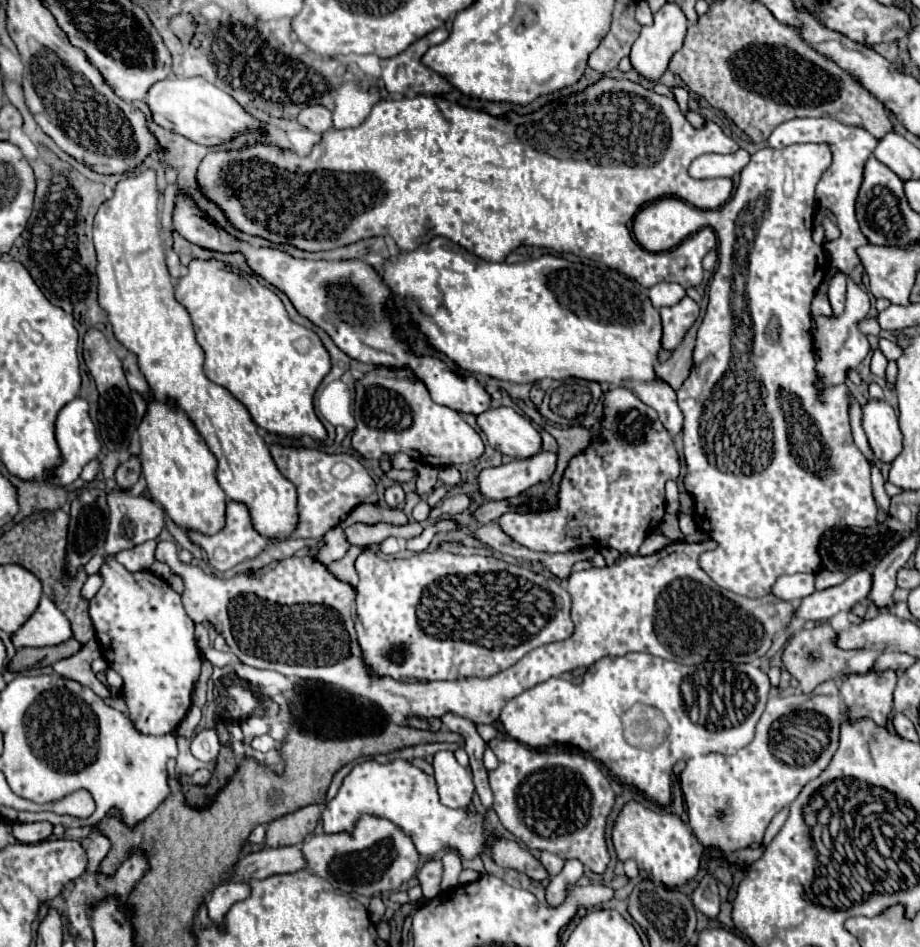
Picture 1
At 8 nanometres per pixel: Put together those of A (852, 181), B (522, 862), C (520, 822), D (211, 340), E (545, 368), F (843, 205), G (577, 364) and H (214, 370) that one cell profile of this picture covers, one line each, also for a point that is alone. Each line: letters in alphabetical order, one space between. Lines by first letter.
A F
B
C
D H
E G

